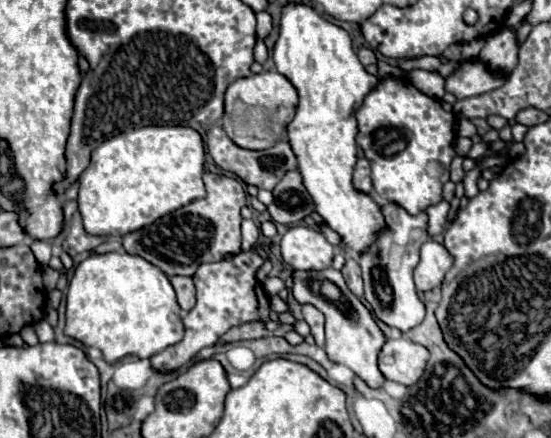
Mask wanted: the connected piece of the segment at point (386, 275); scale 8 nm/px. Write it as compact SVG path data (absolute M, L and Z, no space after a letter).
M388 203L382 207L384 219L388 229L382 231L380 239L372 245L368 253L360 255L360 267L362 267L362 279L364 279L364 291L366 301L372 305L374 315L386 323L388 327L398 329L400 333L406 333L420 325L426 315L424 301L418 297L416 285L414 285L414 267L420 261L420 245L428 241L426 233L426 213L408 215L400 205Z

